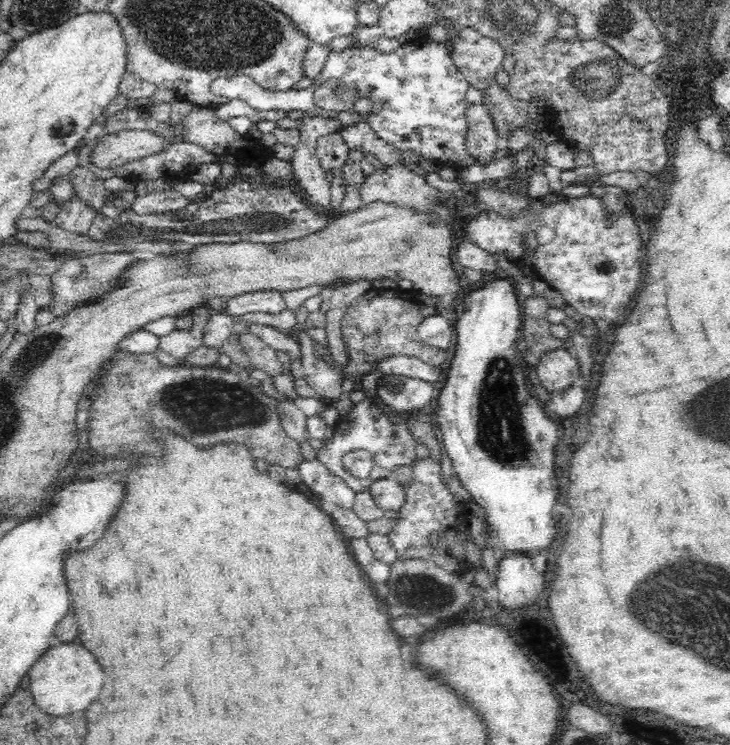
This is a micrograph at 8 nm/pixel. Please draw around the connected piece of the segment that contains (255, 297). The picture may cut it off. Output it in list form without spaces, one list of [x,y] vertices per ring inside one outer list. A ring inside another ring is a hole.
[[[265,288],[243,292],[230,297],[228,309],[234,315],[243,315],[247,312],[279,313],[287,308],[286,291],[284,289]]]

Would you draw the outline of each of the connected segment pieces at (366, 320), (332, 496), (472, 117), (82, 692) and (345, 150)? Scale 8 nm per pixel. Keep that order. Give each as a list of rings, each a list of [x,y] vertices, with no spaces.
[[[372,288],[349,300],[339,318],[341,338],[348,346],[351,358],[350,363],[346,365],[348,367],[346,372],[368,376],[374,370],[378,370],[380,362],[398,355],[415,356],[432,365],[442,364],[448,352],[428,346],[418,332],[420,322],[428,316],[440,314],[442,309],[440,298],[426,296],[416,288],[410,290]]]
[[[303,460],[298,465],[298,470],[302,476],[301,486],[312,490],[327,507],[354,510],[357,492],[342,477],[332,473],[330,467],[319,460]]]
[[[483,102],[466,104],[468,145],[480,163],[492,162],[492,157],[502,145],[494,117]]]
[[[53,643],[51,648],[32,665],[28,672],[29,691],[36,706],[52,716],[74,714],[86,710],[102,690],[104,672],[96,658],[80,644]]]
[[[341,130],[322,134],[316,141],[316,157],[324,171],[342,170],[350,162],[352,150]]]

